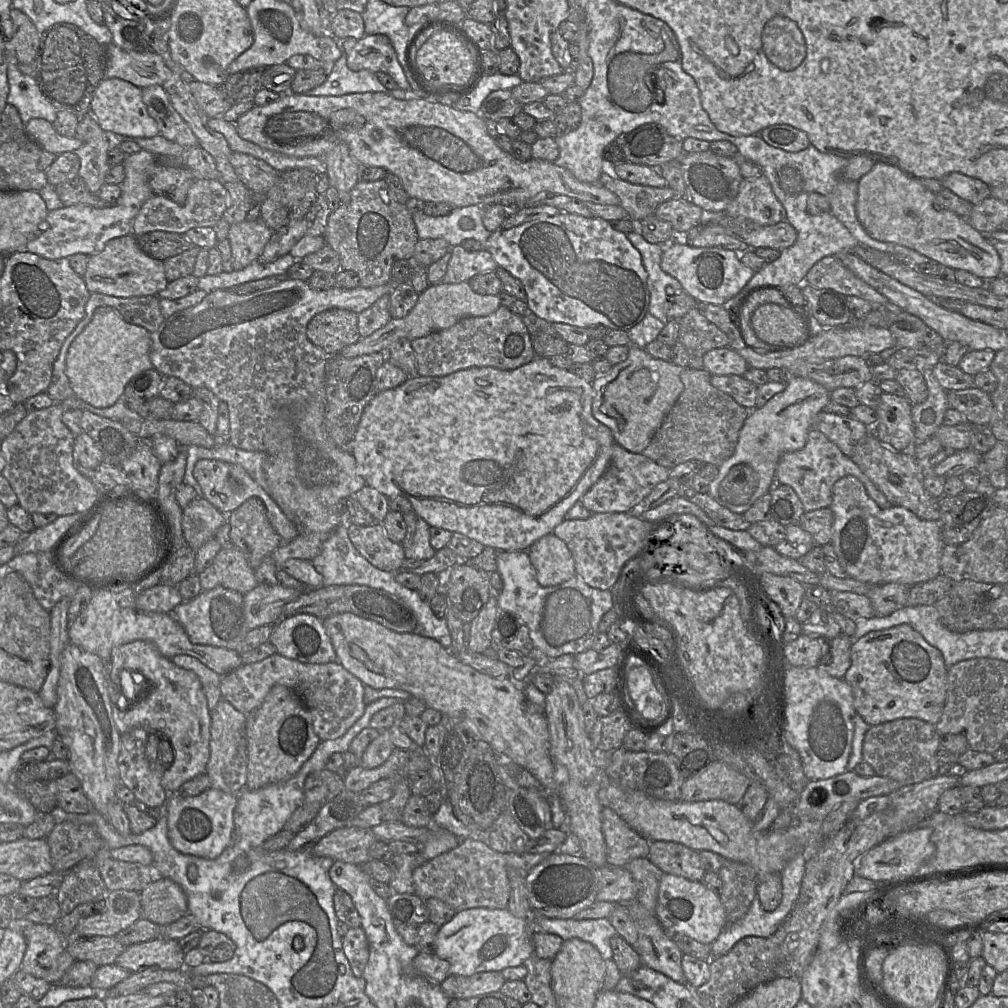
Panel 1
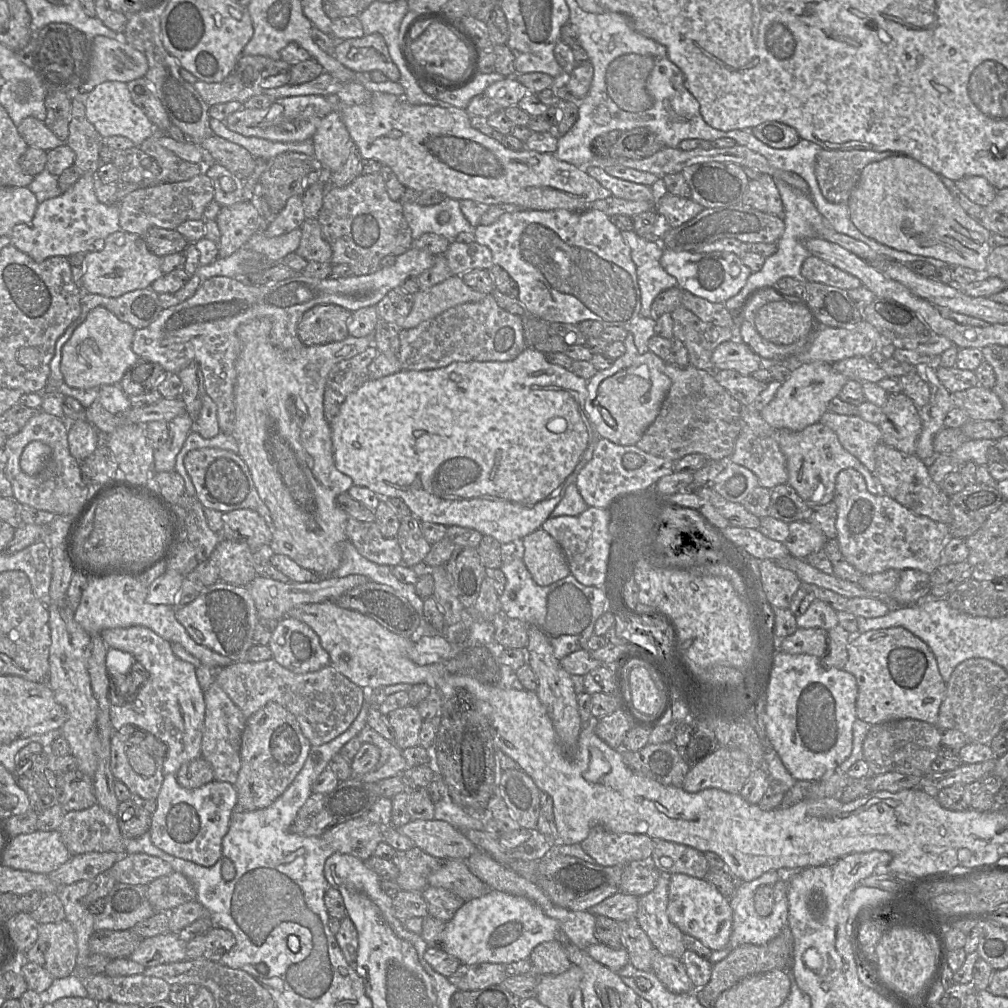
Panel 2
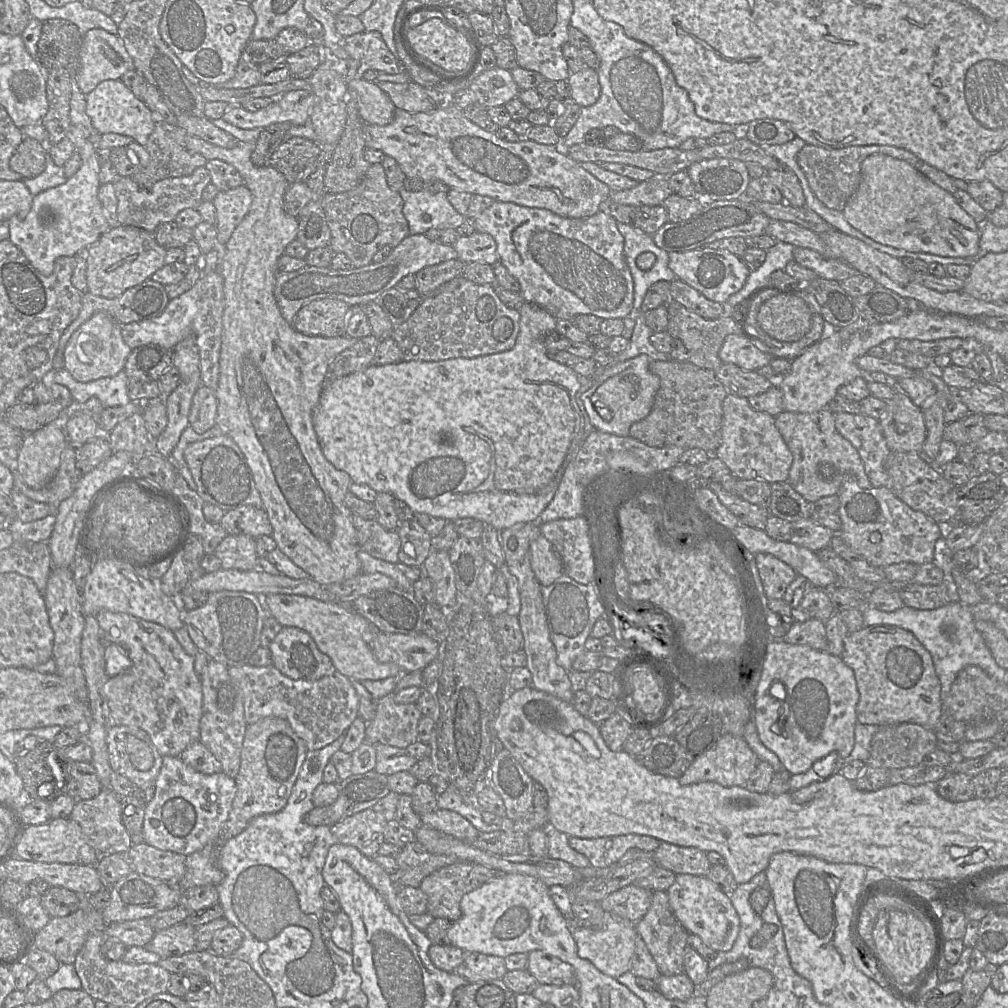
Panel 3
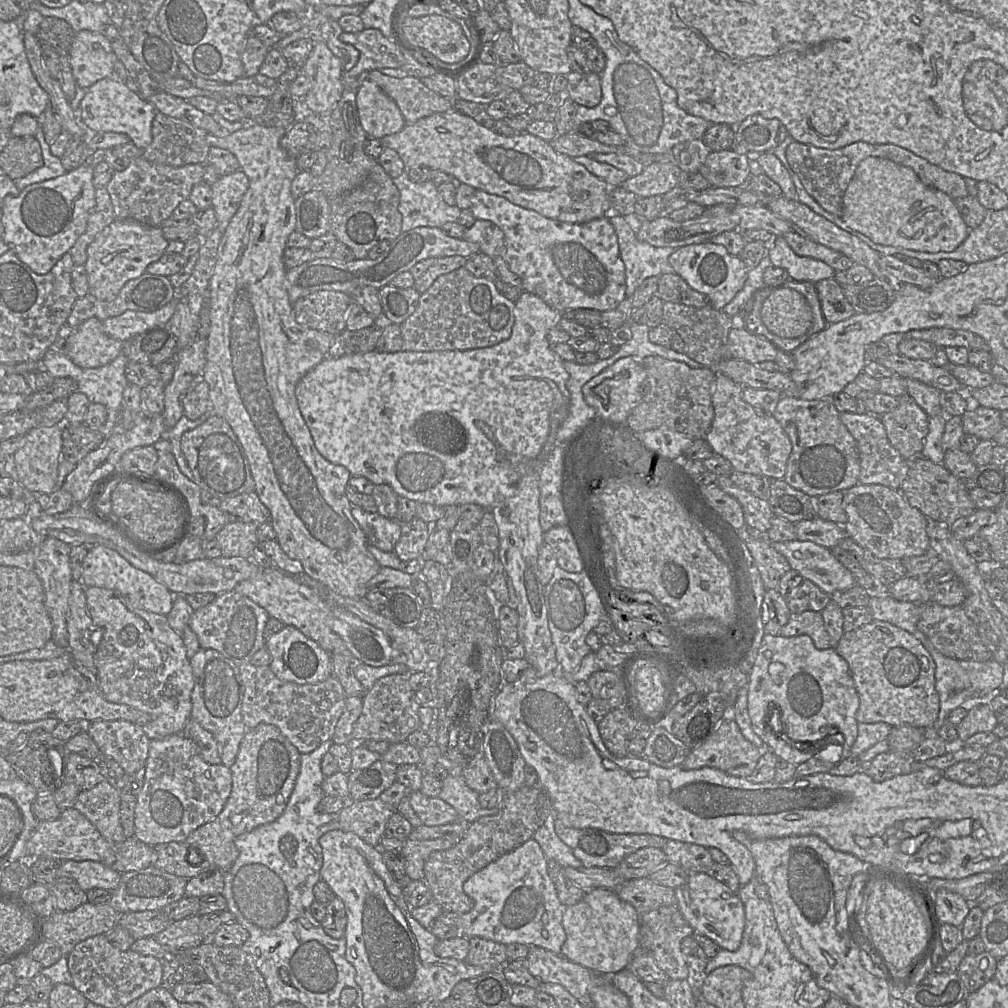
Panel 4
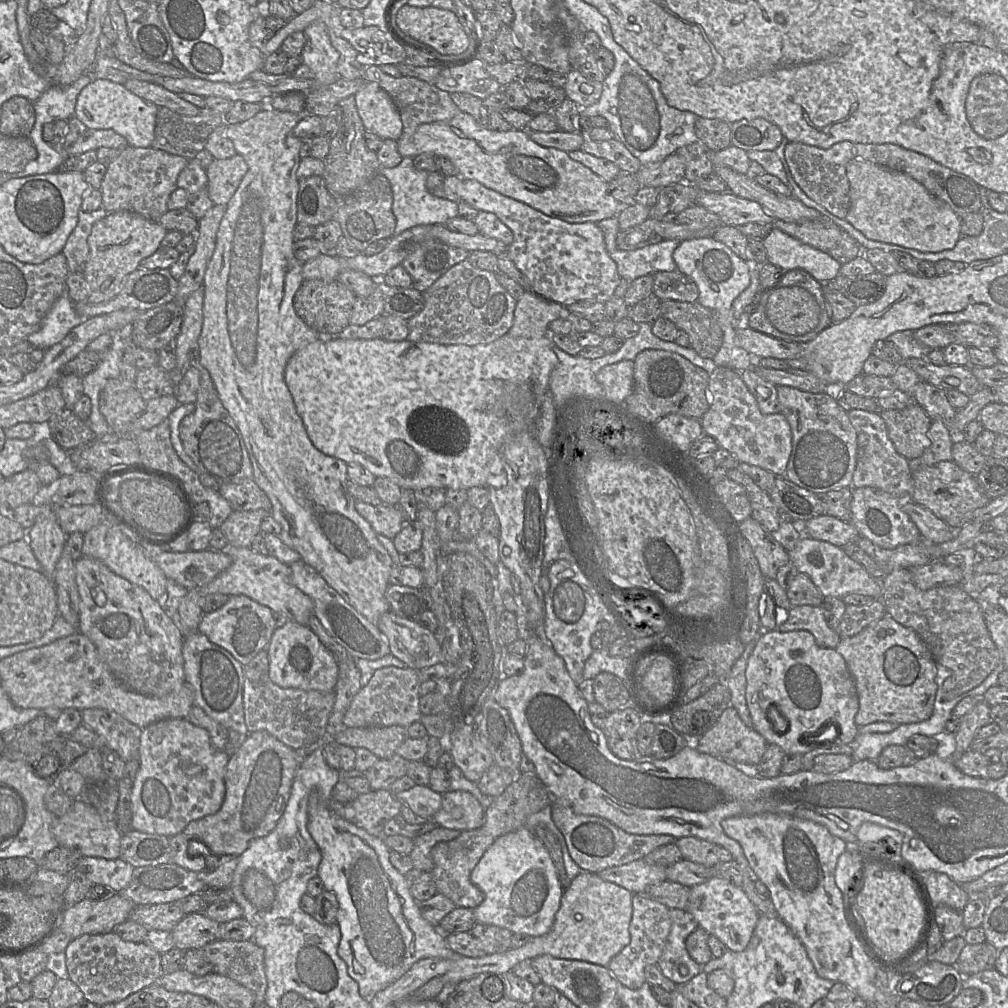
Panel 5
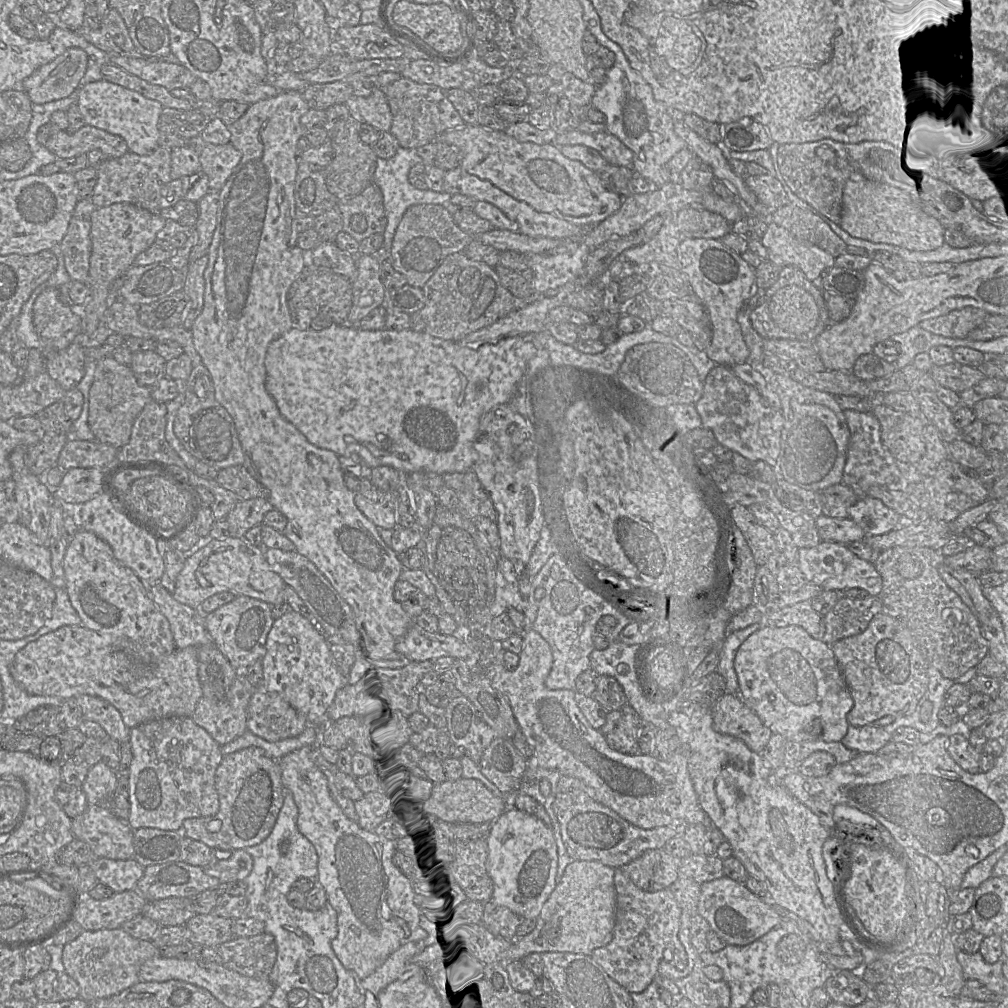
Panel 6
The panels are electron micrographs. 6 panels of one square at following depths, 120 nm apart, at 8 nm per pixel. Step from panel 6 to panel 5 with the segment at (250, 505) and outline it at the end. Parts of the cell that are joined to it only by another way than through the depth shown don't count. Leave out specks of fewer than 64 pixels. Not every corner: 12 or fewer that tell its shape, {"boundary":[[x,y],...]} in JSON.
{"boundary":[[264,510],[232,511],[219,528],[228,545],[248,548]]}

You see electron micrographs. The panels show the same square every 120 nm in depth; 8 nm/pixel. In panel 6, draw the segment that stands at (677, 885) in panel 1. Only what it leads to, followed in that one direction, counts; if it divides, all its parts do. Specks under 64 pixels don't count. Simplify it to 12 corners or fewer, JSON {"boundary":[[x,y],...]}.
{"boundary":[[726,876],[700,885],[698,914],[727,944],[754,943],[783,921]]}

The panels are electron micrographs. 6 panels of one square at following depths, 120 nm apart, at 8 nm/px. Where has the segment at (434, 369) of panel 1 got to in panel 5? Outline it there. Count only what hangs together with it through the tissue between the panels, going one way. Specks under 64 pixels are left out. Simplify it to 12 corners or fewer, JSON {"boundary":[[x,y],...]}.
{"boundary":[[466,259],[423,293],[407,340],[491,343],[517,300]]}

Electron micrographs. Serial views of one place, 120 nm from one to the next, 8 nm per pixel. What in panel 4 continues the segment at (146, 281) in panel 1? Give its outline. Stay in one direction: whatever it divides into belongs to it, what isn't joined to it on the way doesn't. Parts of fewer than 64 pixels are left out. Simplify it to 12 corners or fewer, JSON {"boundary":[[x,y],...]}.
{"boundary":[[115,219],[87,248],[89,294],[114,299],[166,253],[160,227]]}

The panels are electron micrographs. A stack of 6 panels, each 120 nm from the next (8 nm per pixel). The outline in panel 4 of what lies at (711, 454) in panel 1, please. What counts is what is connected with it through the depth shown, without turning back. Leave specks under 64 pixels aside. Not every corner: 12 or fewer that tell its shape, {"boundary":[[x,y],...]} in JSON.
{"boundary":[[642,360],[631,432],[667,427],[705,439],[716,369]]}

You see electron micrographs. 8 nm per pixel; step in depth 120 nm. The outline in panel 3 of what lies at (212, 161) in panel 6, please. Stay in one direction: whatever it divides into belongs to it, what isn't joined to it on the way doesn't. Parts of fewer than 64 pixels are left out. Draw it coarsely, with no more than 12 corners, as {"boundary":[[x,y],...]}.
{"boundary":[[244,185],[219,191],[217,246],[225,246],[249,212],[252,195]]}

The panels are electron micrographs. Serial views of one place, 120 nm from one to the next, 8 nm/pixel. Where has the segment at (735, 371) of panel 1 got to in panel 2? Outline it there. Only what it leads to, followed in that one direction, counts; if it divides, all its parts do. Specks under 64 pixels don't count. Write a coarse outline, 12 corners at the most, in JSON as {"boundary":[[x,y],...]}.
{"boundary":[[738,338],[720,343],[715,370],[744,376],[767,364]]}

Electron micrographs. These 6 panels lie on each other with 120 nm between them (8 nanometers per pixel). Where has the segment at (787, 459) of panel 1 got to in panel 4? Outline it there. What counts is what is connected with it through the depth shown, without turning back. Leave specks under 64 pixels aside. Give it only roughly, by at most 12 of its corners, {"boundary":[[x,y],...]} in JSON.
{"boundary":[[785,394],[784,476],[813,498],[859,484],[856,442],[831,398]]}

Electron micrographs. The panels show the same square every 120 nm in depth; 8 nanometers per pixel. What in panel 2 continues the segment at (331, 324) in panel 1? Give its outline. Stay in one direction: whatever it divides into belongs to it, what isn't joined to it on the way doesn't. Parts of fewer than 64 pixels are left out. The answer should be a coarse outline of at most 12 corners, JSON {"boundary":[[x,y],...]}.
{"boundary":[[335,304],[307,310],[297,325],[305,346],[349,336],[351,312]]}

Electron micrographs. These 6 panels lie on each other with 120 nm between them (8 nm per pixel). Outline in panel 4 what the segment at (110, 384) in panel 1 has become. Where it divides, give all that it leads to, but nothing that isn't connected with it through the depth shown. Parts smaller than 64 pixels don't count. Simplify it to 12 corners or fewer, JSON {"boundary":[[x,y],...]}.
{"boundary":[[95,317],[66,324],[60,345],[75,365],[107,365],[123,342]]}

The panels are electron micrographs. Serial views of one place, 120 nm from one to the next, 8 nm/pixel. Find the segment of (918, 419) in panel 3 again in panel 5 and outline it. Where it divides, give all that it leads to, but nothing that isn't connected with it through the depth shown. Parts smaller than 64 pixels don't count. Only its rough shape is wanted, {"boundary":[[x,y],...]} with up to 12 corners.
{"boundary":[[916,402],[879,410],[888,437],[907,460],[930,447],[932,420]]}

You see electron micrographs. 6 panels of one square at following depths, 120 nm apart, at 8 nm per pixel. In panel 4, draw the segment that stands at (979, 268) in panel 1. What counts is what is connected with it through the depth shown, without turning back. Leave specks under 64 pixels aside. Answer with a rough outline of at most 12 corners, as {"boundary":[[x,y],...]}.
{"boundary":[[879,157],[857,166],[841,219],[874,243],[954,251],[952,198]]}

